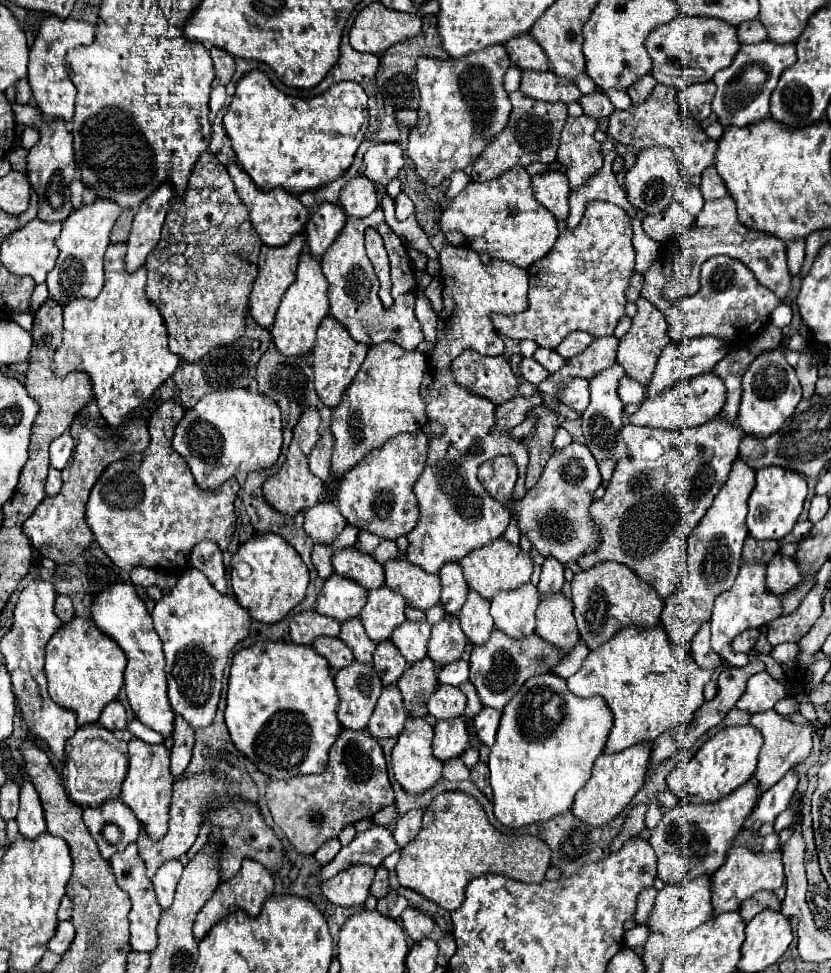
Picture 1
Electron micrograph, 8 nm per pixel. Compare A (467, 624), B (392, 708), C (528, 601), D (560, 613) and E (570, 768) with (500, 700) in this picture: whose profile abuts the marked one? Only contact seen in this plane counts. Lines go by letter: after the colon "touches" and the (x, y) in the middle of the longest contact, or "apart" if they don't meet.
A: touches (487, 640)
B: apart
C: touches (512, 636)
D: touches (549, 643)
E: touches (523, 684)

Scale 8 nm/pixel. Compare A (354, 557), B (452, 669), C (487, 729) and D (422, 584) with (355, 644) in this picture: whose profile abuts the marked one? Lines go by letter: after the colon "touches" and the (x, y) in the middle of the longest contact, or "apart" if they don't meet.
A: apart
B: apart
C: apart
D: apart

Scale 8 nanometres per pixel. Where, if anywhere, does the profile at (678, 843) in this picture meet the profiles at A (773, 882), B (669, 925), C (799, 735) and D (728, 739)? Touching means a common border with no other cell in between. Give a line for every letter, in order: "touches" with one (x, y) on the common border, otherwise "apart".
A: touches (723, 862)
B: touches (688, 877)
C: touches (759, 781)
D: touches (719, 798)

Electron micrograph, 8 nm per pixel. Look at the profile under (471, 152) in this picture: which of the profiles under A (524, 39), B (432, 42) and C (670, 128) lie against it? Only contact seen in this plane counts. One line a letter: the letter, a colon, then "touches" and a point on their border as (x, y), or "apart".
A: touches (507, 53)
B: touches (415, 73)
C: apart

